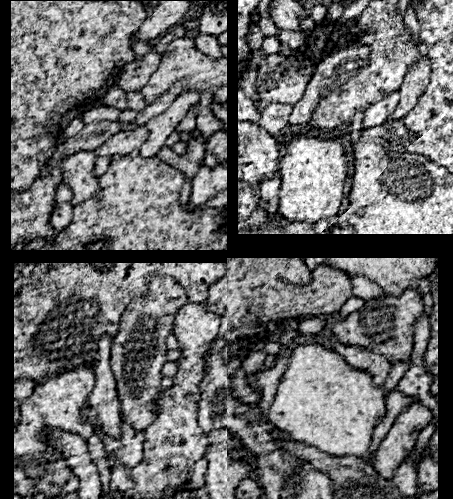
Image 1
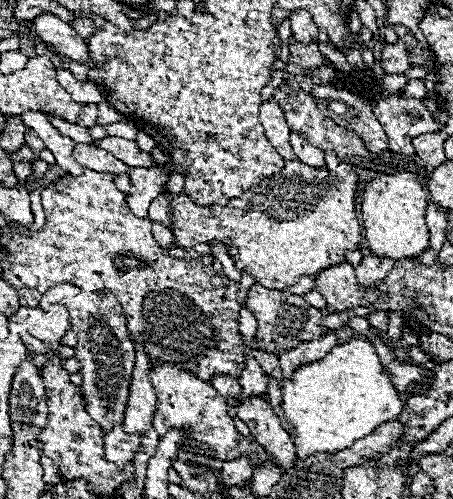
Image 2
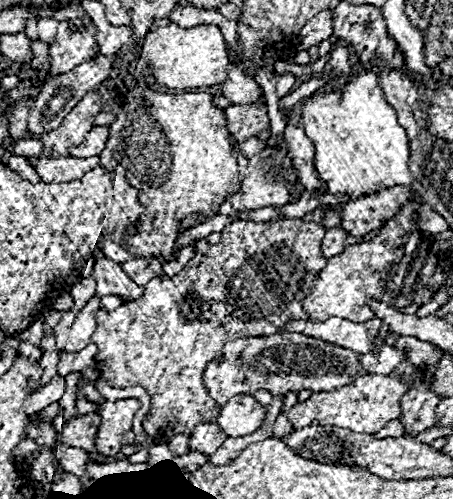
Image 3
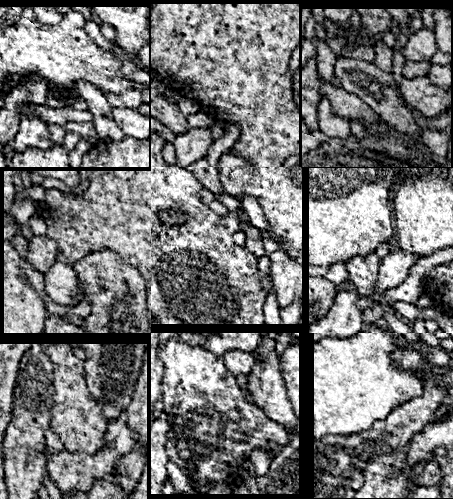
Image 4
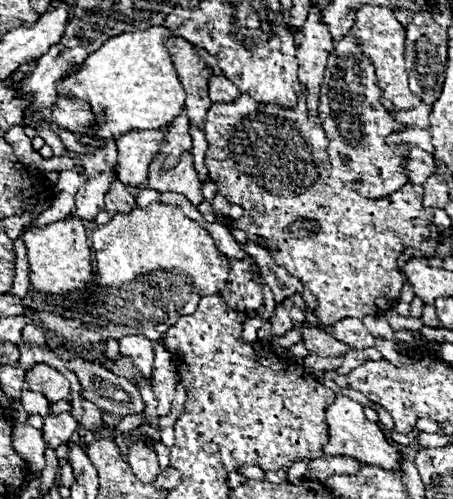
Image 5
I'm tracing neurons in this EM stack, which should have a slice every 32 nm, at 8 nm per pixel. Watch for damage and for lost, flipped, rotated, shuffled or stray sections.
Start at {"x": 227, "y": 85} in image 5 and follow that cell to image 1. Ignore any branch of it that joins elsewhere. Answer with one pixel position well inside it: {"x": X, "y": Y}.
{"x": 19, "y": 391}

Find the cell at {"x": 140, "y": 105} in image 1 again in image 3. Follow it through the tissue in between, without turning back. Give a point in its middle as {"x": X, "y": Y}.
{"x": 27, "y": 349}

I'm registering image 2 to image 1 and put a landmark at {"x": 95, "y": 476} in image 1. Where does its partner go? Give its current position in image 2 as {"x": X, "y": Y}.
{"x": 151, "y": 470}

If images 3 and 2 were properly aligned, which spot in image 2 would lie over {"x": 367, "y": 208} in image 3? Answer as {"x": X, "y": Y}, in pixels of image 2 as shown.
{"x": 267, "y": 418}

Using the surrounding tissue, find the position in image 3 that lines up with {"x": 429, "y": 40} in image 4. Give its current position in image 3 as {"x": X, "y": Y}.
{"x": 12, "y": 41}

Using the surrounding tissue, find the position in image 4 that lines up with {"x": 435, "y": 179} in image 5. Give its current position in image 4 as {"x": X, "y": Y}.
{"x": 43, "y": 266}

